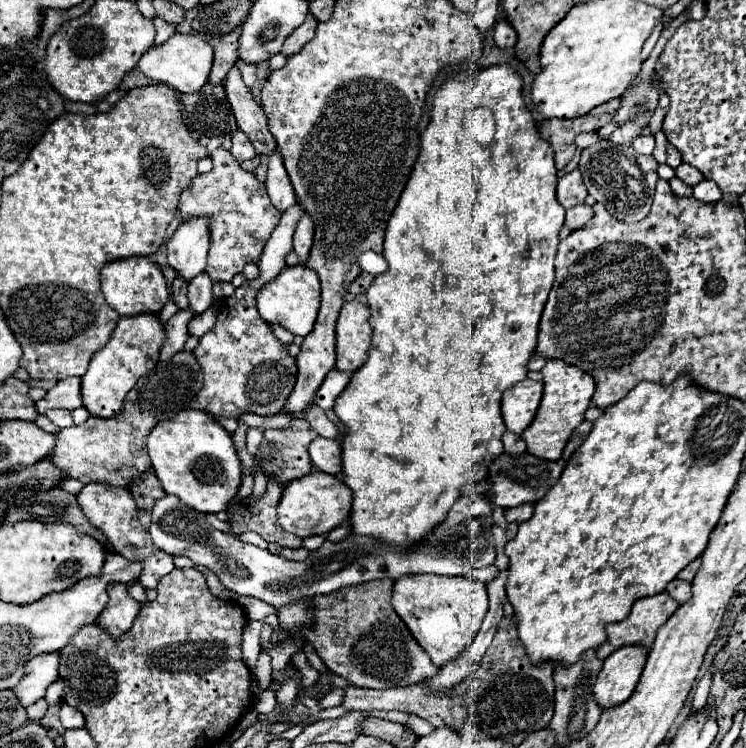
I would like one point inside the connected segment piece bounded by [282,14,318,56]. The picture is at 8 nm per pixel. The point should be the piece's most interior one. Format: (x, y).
(305, 33)

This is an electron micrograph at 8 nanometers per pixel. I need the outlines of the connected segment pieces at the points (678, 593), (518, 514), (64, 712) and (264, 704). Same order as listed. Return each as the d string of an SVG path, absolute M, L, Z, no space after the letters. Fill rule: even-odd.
M674 578L668 586L666 586L666 592L678 602L678 604L684 604L686 600L690 600L692 596L692 590L690 590L690 584L680 580L680 578Z
M522 504L522 506L518 506L518 508L508 508L508 510L504 510L506 520L508 520L508 522L516 522L516 524L522 524L524 520L528 520L528 518L532 516L532 512L534 512L534 506L532 506L532 504Z
M62 704L62 710L60 710L60 722L64 728L84 728L84 716L80 710L68 706L68 704Z
M270 690L260 692L254 699L254 708L260 714L268 714L275 710L277 704L277 695Z

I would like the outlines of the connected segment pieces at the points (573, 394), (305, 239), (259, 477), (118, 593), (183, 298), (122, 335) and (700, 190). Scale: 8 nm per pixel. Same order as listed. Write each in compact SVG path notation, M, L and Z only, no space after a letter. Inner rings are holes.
M548 360L546 366L542 368L542 376L544 376L544 398L540 402L534 422L530 424L530 428L524 430L522 438L530 454L544 460L558 460L572 432L584 422L584 412L590 406L596 382L588 372L566 364L564 360Z
M302 216L294 234L294 252L298 254L300 264L306 264L310 248L312 248L312 240L314 240L314 224L310 216Z
M258 470L258 472L255 472L254 474L254 485L253 485L253 491L250 495L250 498L259 498L261 497L266 489L268 482L267 476L262 472L262 470Z
M118 582L108 584L110 600L96 618L98 628L102 632L108 632L112 638L120 638L124 632L128 632L142 608L142 604L136 602L126 588L128 588L126 584L118 584Z
M176 274L176 280L172 282L172 300L178 304L178 308L186 308L188 306L188 296L186 296L186 288L188 288L188 282L182 280L180 274Z
M146 312L118 320L108 344L92 356L88 372L82 376L82 400L92 416L112 418L122 410L122 400L134 388L138 378L158 364L164 336L166 332L160 314Z
M702 180L700 184L694 186L694 198L704 202L704 204L716 204L716 202L722 200L722 192L714 182Z

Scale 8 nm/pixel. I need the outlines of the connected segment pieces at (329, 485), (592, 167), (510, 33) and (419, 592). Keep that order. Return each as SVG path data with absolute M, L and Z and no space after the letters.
M310 472L286 484L278 504L278 524L286 532L296 534L298 538L308 538L316 534L324 536L348 520L350 506L352 506L352 490L338 476Z
M600 140L594 146L582 150L578 166L590 196L596 202L606 204L606 210L622 222L638 222L642 220L642 216L646 216L646 212L650 212L658 180L656 168L658 162L654 160L654 156L642 156L634 152L634 148L626 148L610 140Z
M500 20L496 24L496 28L494 28L494 42L496 42L496 46L506 50L506 48L514 46L514 40L516 40L514 28L510 28L510 24L506 24L506 20Z
M408 574L394 582L394 594L392 594L392 606L398 612L398 616L404 620L406 628L412 632L414 640L420 644L420 648L430 656L432 664L438 666L438 660L452 660L466 648L466 644L472 640L474 632L482 626L484 614L488 610L488 596L486 596L486 584L472 580L470 576L436 576L436 574Z

